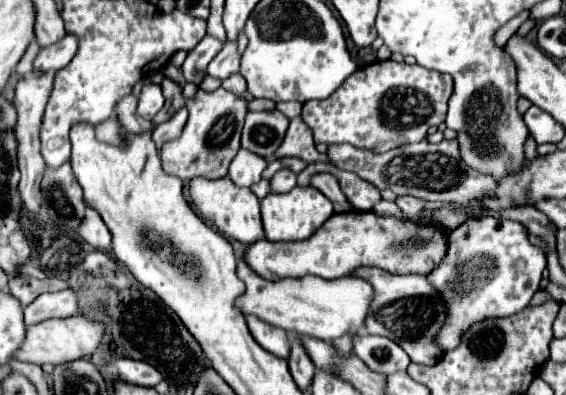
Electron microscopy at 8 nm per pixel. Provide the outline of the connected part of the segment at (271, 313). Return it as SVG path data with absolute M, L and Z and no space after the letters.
M243 260L237 262L237 276L245 282L245 292L235 300L235 308L243 316L257 316L259 320L283 328L289 334L297 332L303 336L331 342L345 332L363 332L363 318L371 304L371 286L355 276L343 276L337 280L325 280L319 276L283 278L277 282L259 278Z

